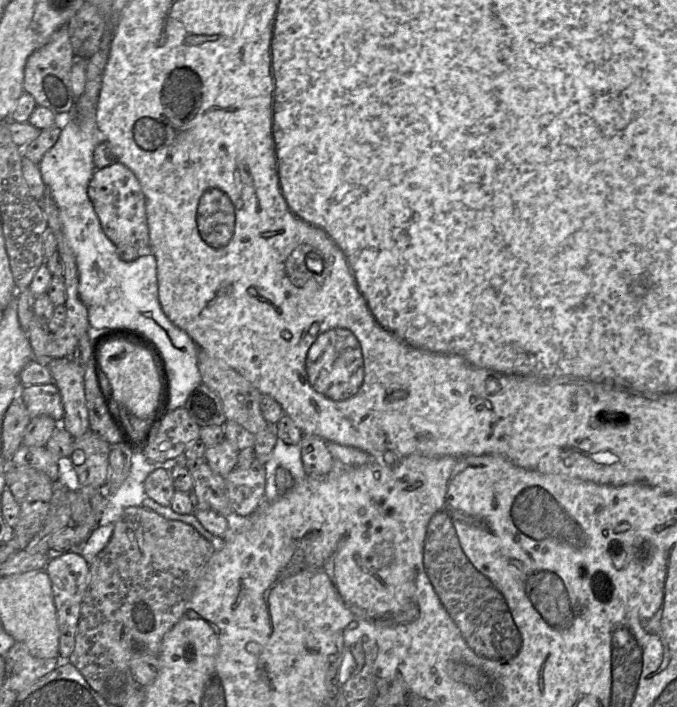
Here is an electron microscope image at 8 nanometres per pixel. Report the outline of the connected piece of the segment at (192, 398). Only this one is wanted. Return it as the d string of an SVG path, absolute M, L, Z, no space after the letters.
M202 382L189 394L184 408L199 427L223 425L227 421L218 393Z

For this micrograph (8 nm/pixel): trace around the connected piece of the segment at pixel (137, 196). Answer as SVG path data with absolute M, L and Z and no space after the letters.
M121 162L96 169L88 184L88 196L101 227L110 241L117 245L131 245L139 251L149 251L149 228L146 203L135 174Z

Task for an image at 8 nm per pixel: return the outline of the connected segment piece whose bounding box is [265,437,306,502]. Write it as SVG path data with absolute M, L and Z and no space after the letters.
M277 437L270 458L265 463L265 499L269 502L278 497L275 488L275 474L276 470L280 467L287 469L292 475L294 481L301 481L306 478L306 473L301 460L300 443L297 445L289 445Z

